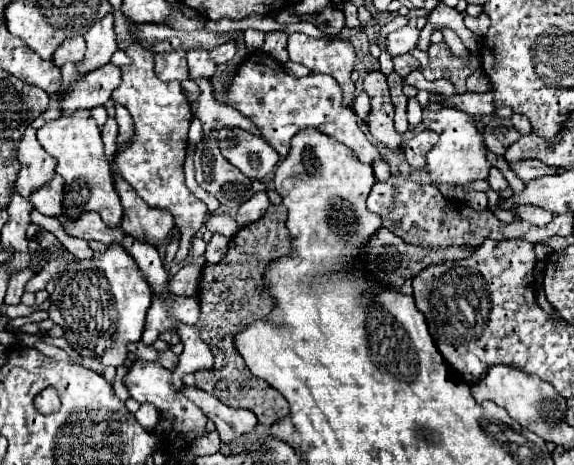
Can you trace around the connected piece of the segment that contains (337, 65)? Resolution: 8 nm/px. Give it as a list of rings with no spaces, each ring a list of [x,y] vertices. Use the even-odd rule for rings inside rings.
[[[294,32],[288,36],[288,54],[290,60],[296,64],[302,64],[306,68],[310,68],[310,72],[322,72],[322,74],[330,74],[342,88],[342,104],[350,106],[354,100],[354,82],[350,80],[350,72],[354,70],[354,48],[348,40],[332,40],[332,38],[310,38],[306,34]]]

